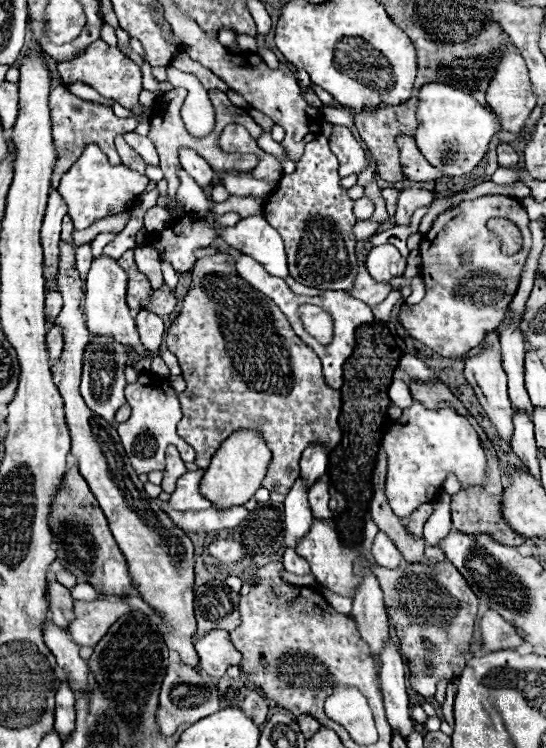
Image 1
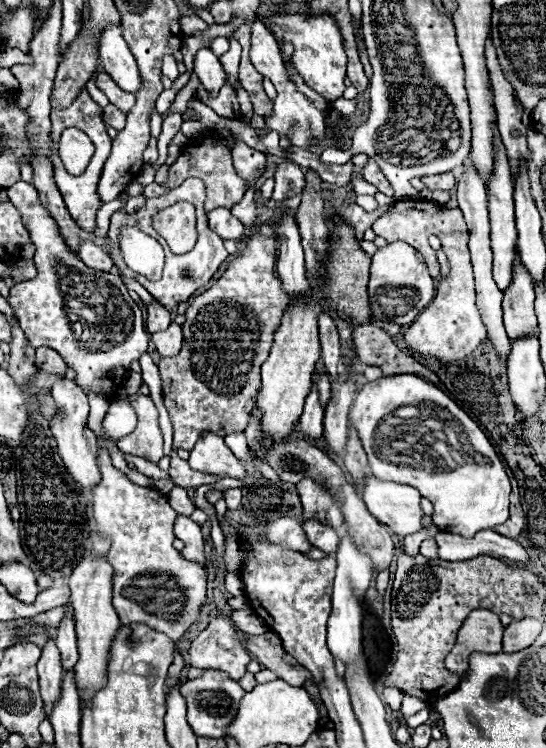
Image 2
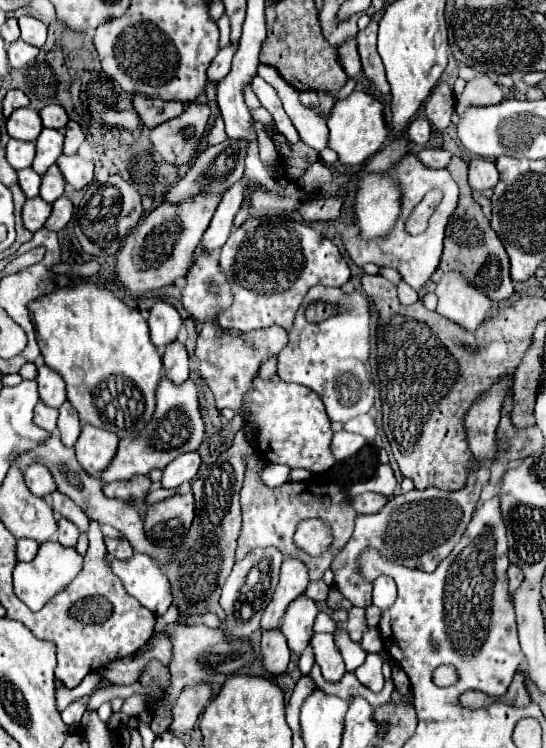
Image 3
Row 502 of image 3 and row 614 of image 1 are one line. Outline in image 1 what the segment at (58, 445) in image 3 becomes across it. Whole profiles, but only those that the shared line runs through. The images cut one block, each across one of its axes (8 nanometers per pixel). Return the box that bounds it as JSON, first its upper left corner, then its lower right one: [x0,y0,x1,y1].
[70,600,130,646]

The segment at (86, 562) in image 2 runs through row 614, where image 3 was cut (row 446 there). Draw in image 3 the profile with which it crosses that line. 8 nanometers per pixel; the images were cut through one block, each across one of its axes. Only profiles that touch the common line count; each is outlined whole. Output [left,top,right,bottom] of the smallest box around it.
[74,424,118,478]

